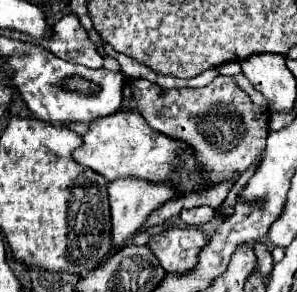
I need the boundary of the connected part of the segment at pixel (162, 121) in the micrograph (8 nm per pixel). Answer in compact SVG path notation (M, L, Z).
M217 76L209 86L205 88L175 88L175 90L167 90L167 88L159 88L153 82L147 80L131 80L125 84L123 90L123 110L137 110L151 128L159 130L161 134L187 142L195 156L197 162L201 164L201 168L205 168L205 184L209 186L217 186L221 182L237 182L239 176L249 168L249 166L257 166L261 162L263 150L265 150L265 140L269 134L267 128L267 120L269 120L269 110L267 108L259 108L251 102L251 98L237 86L237 82L231 76Z

